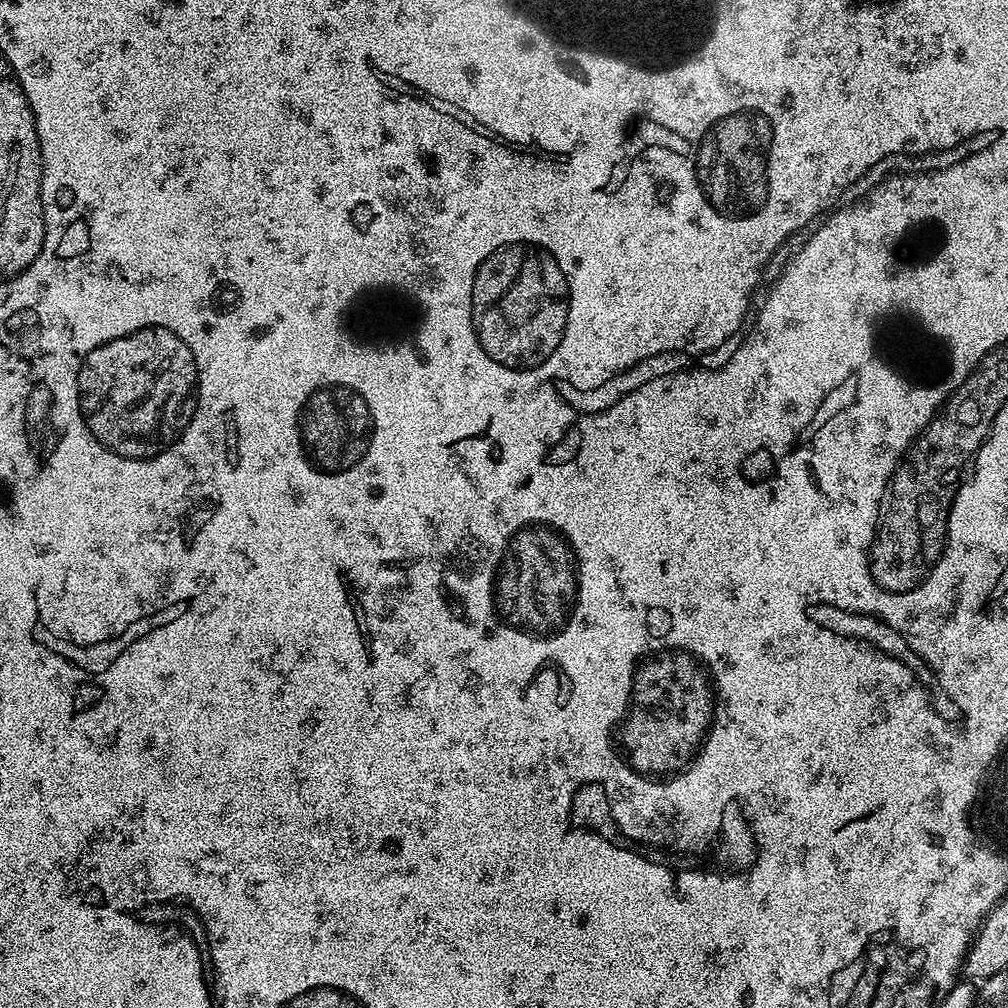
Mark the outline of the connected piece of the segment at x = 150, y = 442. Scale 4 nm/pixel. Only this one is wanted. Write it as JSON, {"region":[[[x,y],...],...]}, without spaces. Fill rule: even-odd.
{"region":[[[148,324],[142,330],[112,336],[112,340],[100,340],[76,364],[76,412],[80,412],[80,424],[84,424],[84,432],[92,436],[92,444],[100,452],[108,452],[116,460],[128,460],[128,464],[152,464],[152,460],[168,456],[188,436],[188,428],[196,424],[196,412],[200,412],[200,360],[196,360],[192,344],[168,324]]]}

